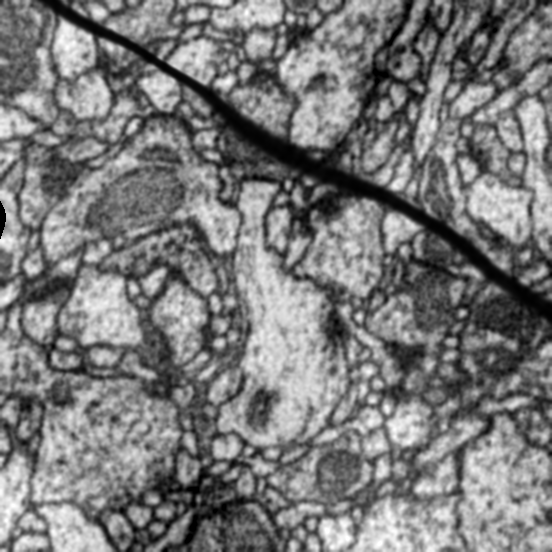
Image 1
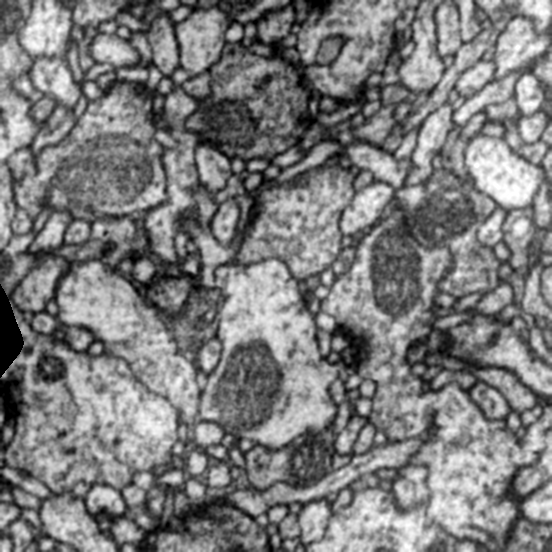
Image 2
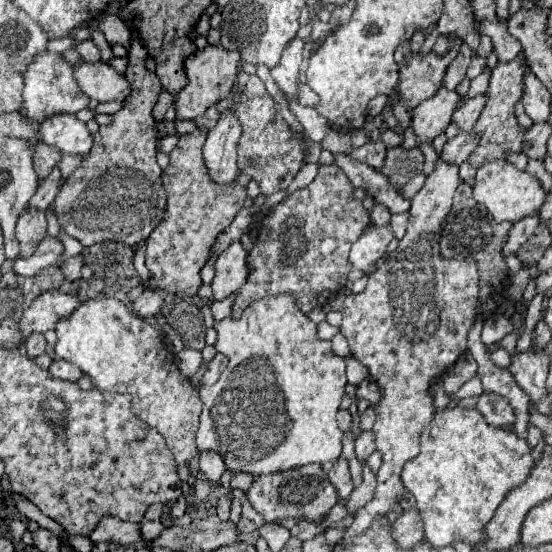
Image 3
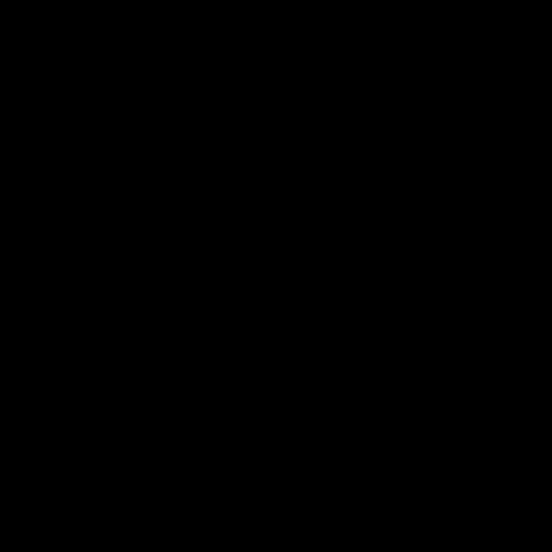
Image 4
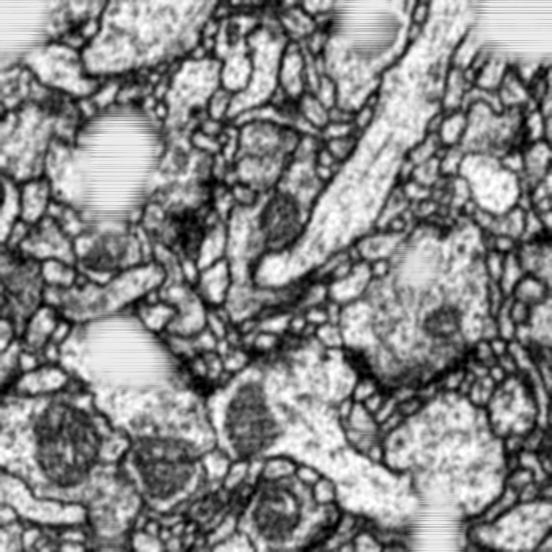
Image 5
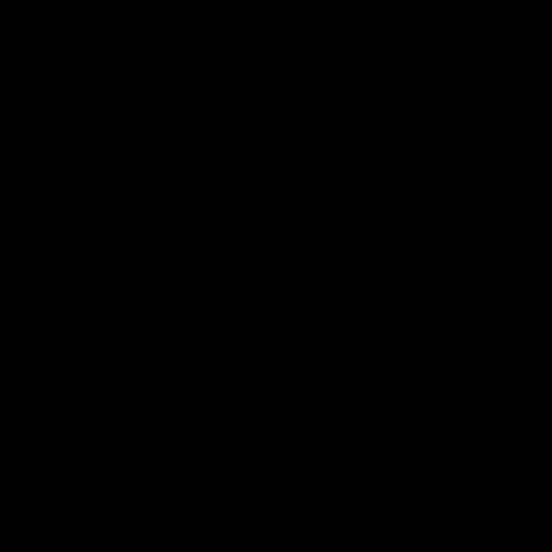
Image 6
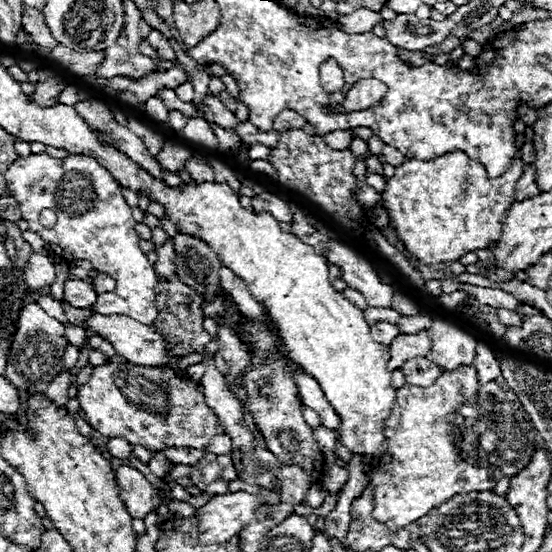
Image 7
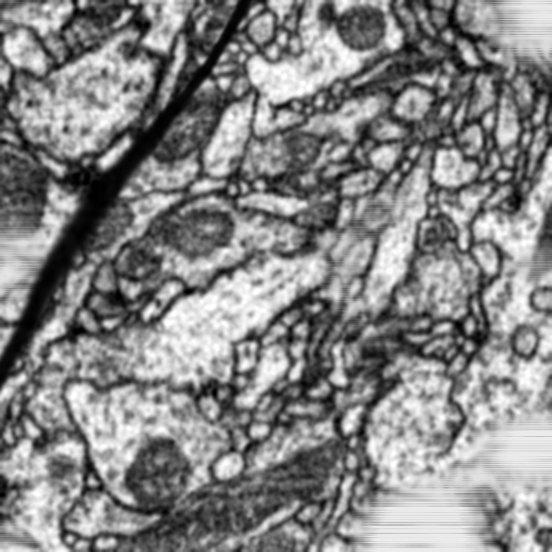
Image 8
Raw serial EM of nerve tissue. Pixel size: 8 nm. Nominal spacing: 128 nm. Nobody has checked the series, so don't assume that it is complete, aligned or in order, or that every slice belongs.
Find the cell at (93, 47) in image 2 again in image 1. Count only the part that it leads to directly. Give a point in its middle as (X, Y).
(163, 89)

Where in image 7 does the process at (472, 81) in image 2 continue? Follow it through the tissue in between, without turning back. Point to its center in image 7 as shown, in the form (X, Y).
(173, 156)

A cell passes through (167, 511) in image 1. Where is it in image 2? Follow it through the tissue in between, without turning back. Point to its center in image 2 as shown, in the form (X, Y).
(174, 478)

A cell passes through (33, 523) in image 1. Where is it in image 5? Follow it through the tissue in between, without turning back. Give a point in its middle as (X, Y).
(73, 550)

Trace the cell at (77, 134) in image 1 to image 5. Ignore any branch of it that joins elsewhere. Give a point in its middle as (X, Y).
(35, 195)

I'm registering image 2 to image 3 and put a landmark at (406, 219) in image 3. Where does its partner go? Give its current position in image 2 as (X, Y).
(395, 192)

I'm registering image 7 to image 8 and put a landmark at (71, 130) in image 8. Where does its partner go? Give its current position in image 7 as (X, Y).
(117, 545)

